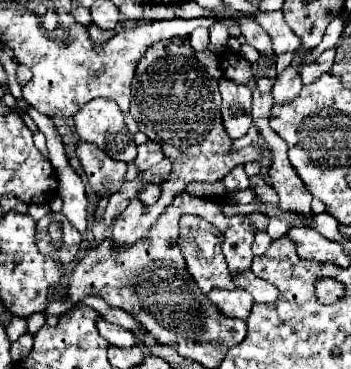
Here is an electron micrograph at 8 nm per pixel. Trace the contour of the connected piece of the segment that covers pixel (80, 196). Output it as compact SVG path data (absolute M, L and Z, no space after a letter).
M26 108L26 112L38 124L40 132L46 136L46 144L48 144L48 150L50 150L50 162L54 164L54 170L56 170L56 174L60 178L58 194L60 194L60 198L64 202L62 214L72 222L74 228L78 228L78 232L82 232L82 236L86 236L88 214L86 214L84 184L82 184L80 176L68 164L68 158L64 154L62 140L60 140L58 132L56 132L56 126L48 116L42 116L36 108Z

